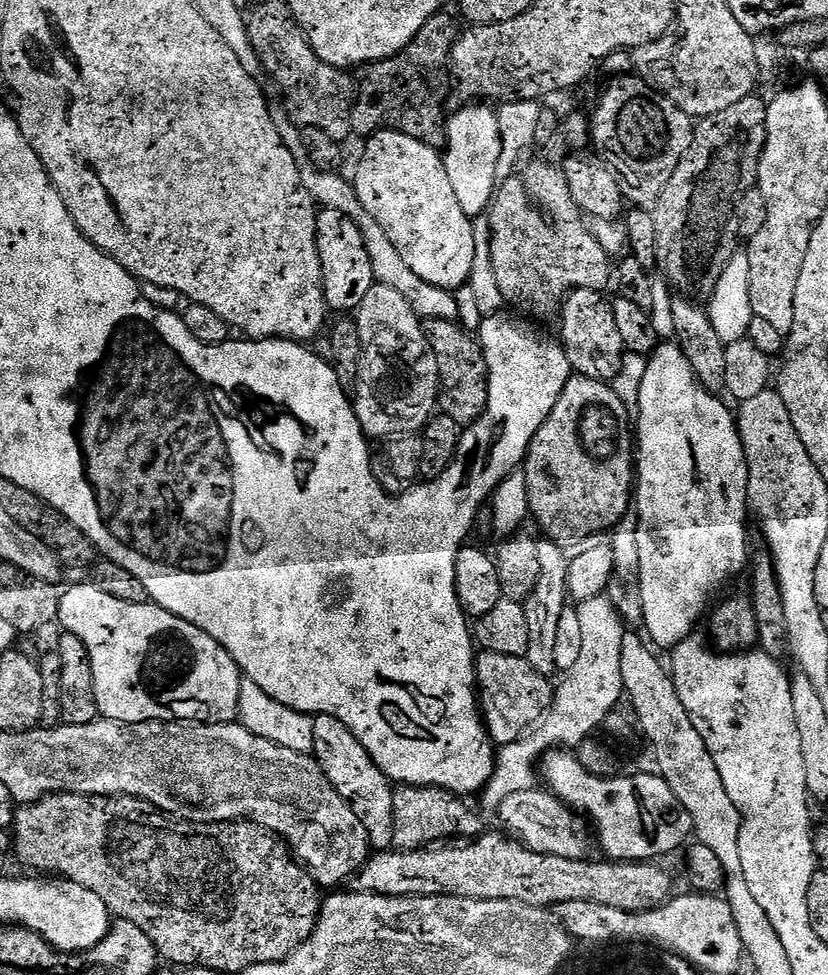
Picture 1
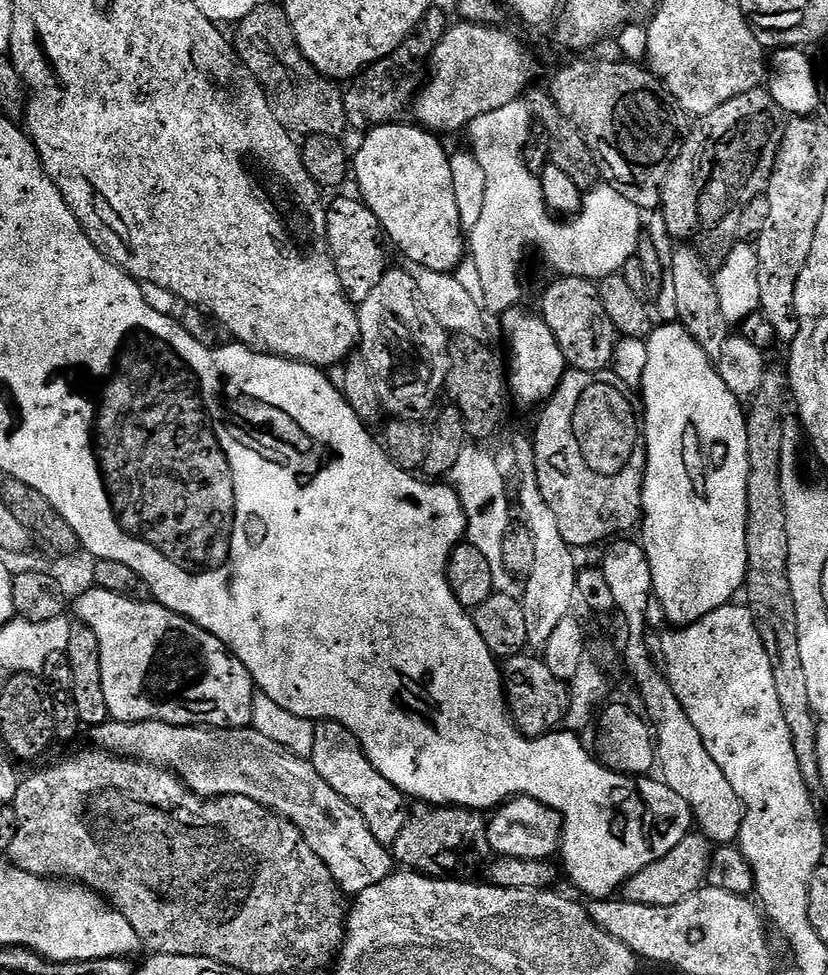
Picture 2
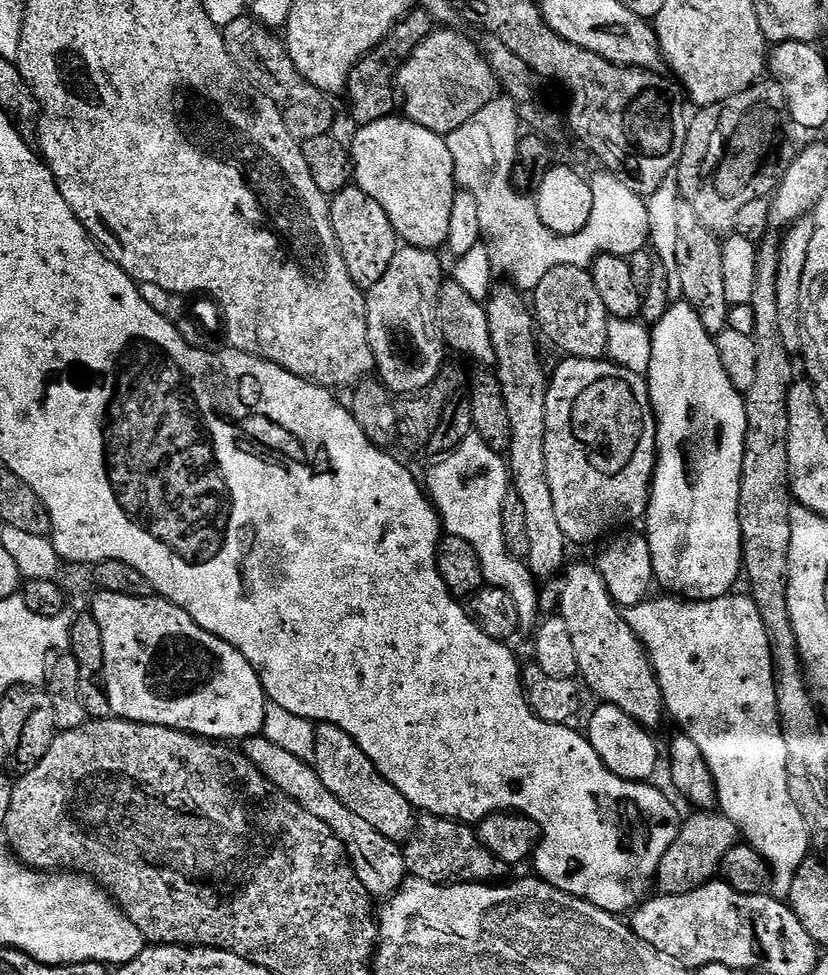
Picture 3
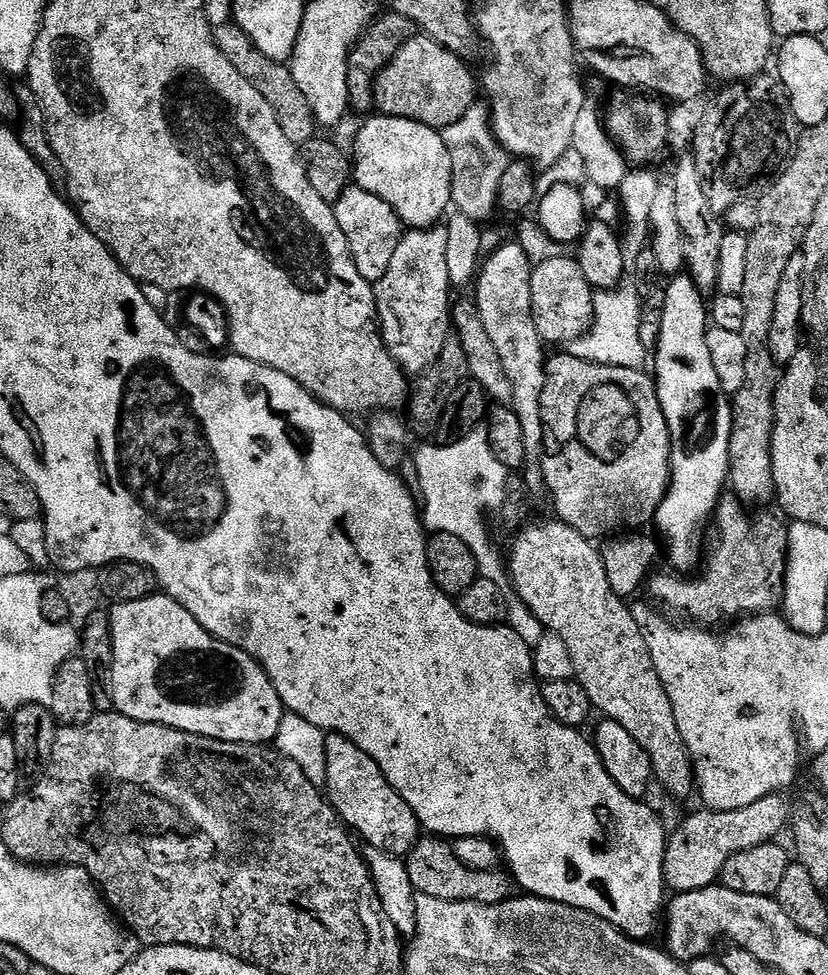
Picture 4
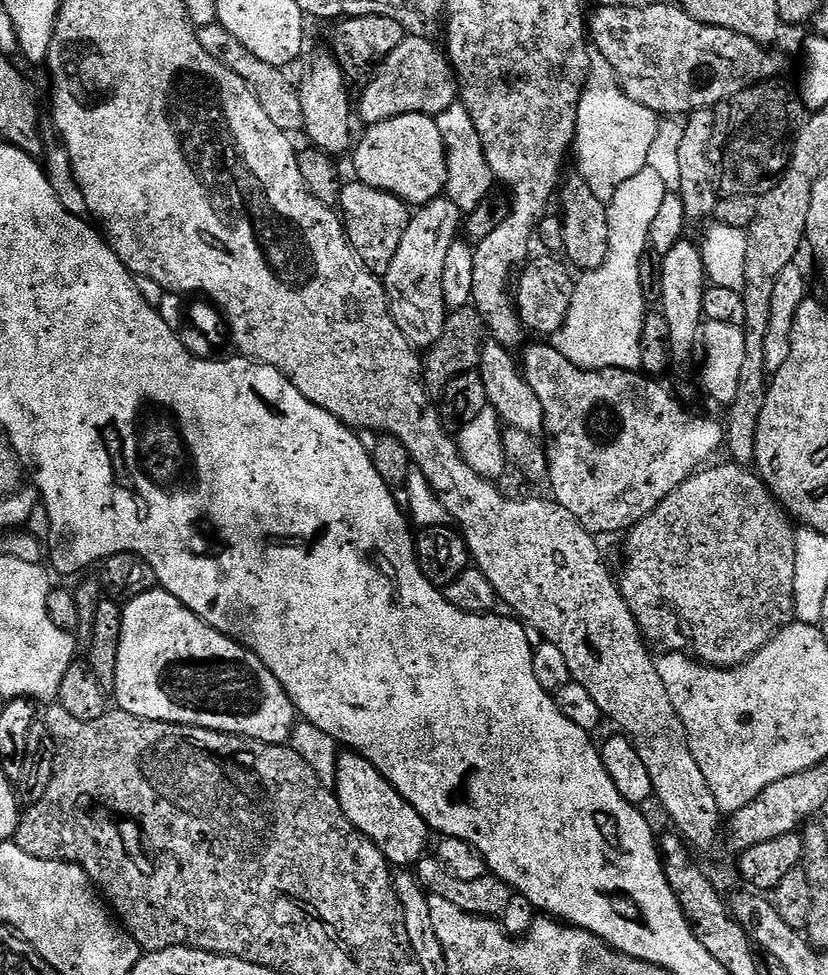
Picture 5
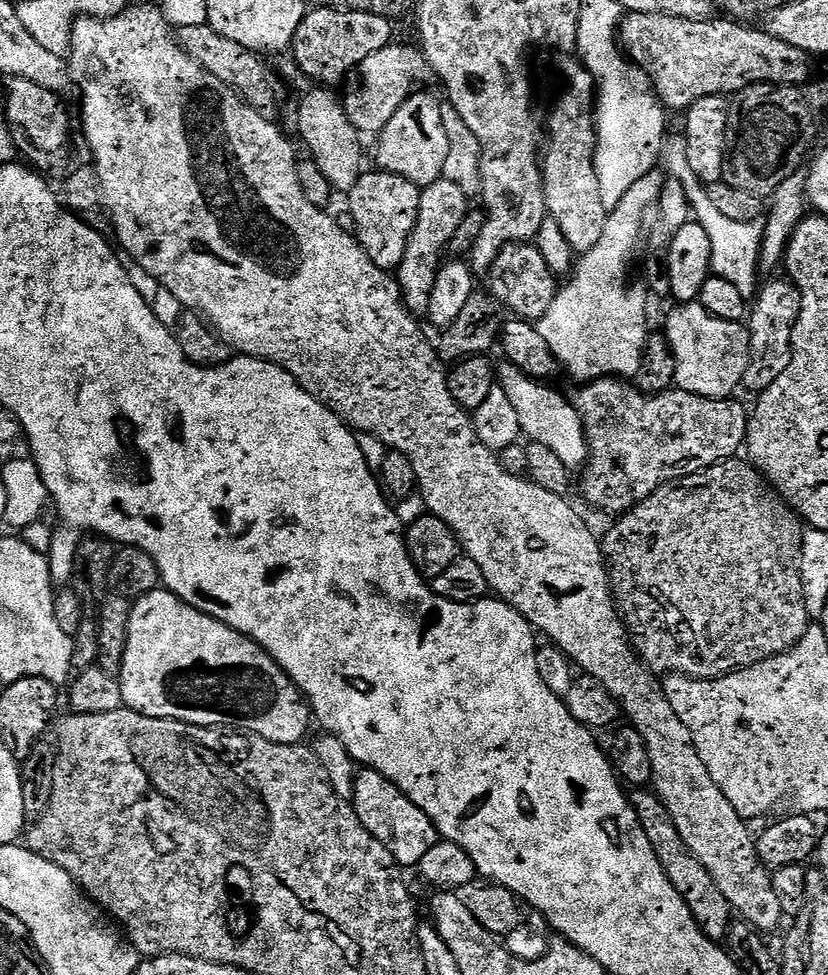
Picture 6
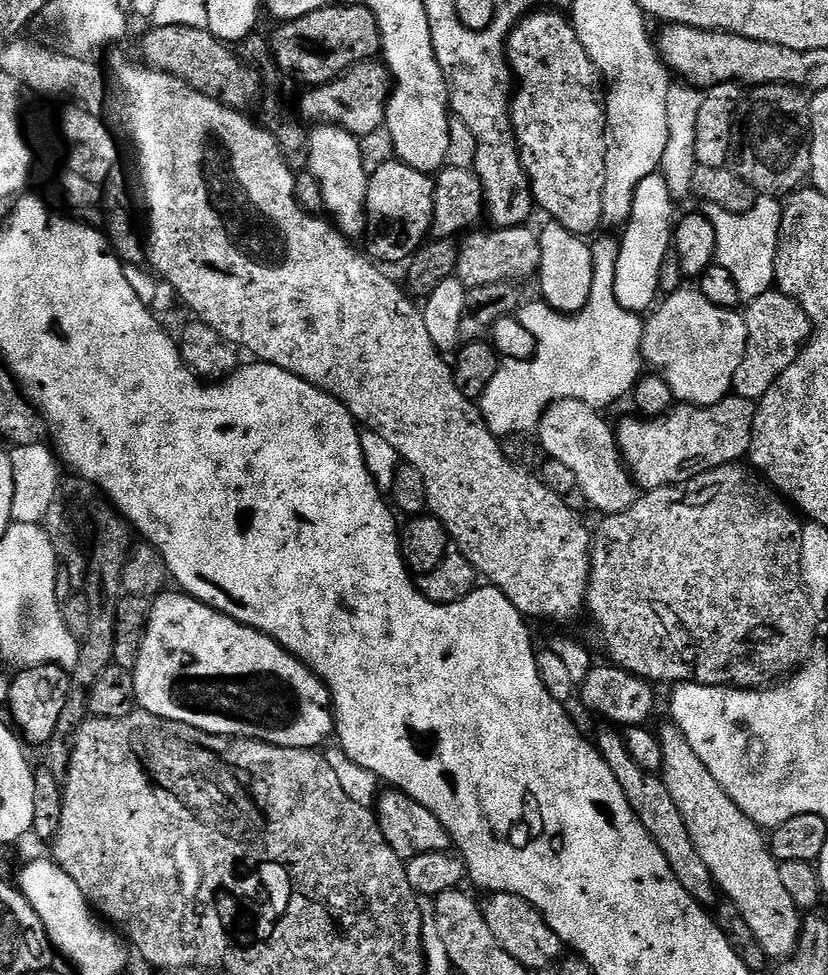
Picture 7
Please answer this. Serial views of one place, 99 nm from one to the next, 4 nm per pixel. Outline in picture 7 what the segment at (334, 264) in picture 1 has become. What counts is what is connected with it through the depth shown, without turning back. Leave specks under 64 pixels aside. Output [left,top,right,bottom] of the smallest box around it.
[364,158,436,265]

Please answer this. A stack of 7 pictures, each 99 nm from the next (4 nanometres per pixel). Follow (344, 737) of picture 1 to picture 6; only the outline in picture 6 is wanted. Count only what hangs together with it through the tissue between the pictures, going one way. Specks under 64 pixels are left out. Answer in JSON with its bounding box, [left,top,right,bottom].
[350,767,438,869]

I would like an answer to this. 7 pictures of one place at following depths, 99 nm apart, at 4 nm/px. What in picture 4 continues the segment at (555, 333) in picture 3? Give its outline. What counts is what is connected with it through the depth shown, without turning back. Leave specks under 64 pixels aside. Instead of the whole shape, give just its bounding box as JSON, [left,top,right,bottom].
[530,254,594,346]

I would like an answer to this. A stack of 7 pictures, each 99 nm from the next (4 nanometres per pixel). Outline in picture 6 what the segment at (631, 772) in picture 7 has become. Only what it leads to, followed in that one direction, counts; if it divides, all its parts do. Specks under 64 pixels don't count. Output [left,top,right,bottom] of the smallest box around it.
[630,790,734,941]

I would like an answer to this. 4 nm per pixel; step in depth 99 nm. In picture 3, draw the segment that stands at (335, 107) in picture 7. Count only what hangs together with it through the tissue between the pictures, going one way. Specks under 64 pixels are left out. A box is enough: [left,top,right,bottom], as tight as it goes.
[394,30,498,138]

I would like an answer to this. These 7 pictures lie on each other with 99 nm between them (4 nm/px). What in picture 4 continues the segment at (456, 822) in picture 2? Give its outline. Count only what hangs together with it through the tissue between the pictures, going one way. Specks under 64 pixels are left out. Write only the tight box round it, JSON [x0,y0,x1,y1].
[406,834,514,904]

